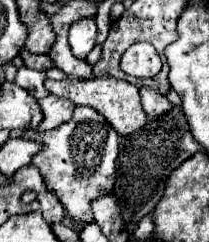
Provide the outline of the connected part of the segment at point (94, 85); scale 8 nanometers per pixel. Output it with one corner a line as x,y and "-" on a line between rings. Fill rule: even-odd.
67,77
65,81
51,81
45,79
45,87
49,93
57,95
57,97
65,97
69,99
73,105
87,105
91,109
95,109
97,113
101,113
107,123
119,133
119,135
127,135
133,133
137,129
141,129
147,123
147,115
141,109
141,97
139,97
139,89
127,81
119,81
115,77
93,77
93,79
73,79

